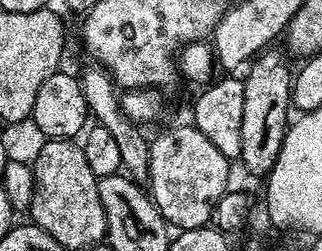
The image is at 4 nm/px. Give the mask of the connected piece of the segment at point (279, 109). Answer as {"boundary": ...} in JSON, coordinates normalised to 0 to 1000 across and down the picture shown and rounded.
{"boundary":[[[820,207],[792,247],[780,295],[755,323],[761,458],[748,474],[748,653],[780,689],[826,697],[860,649],[860,618],[898,510],[891,434],[907,430],[907,295],[854,211]]]}

